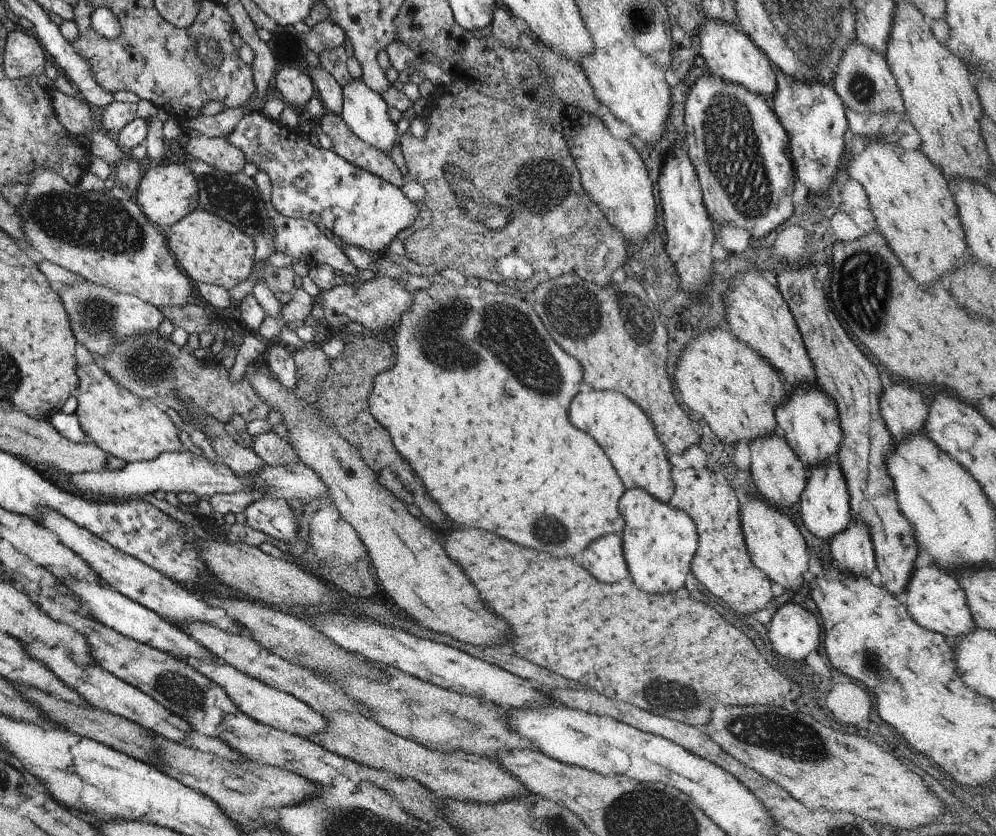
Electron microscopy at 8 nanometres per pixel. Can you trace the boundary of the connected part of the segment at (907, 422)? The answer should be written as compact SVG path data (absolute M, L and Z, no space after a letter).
M893 382L882 388L878 400L880 415L894 442L923 431L927 407L911 386Z

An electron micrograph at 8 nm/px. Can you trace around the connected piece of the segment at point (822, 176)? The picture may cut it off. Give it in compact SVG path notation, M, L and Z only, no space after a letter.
M771 65L776 89L768 101L776 114L779 124L787 133L790 142L790 155L796 176L809 192L821 194L822 190L831 188L837 172L839 160L843 156L843 136L848 129L844 115L845 106L830 84L821 81L800 81L783 74Z

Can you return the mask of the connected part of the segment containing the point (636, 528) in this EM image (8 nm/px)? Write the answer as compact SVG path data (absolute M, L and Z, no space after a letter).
M637 487L623 491L618 509L624 520L619 532L622 555L635 586L647 594L675 592L683 587L698 547L698 534L691 518Z

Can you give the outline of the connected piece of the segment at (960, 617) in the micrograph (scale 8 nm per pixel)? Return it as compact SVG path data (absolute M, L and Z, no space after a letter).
M929 563L920 568L913 566L903 591L905 592L904 607L920 627L955 639L975 627L963 590L951 574L937 565Z

